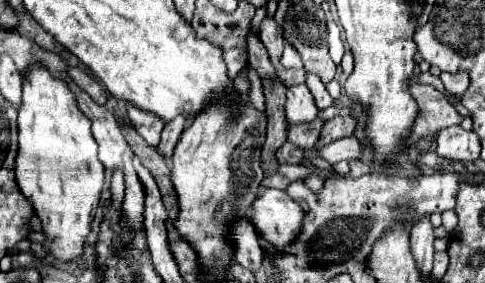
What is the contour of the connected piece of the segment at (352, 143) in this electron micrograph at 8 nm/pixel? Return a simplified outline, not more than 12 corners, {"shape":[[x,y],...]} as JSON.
{"shape":[[340,138],[318,150],[330,164],[358,158],[358,138]]}

